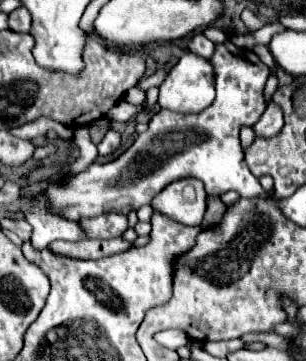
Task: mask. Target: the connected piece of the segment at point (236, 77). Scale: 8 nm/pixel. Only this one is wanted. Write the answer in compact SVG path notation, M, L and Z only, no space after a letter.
M225 44L215 46L209 62L215 70L217 90L211 106L197 114L159 110L149 120L147 132L139 134L131 148L119 158L105 164L93 162L87 170L69 178L53 178L41 192L47 196L47 210L55 216L77 222L111 212L127 216L131 210L151 204L161 188L187 176L199 178L211 196L219 196L225 190L235 190L241 196L267 196L245 164L239 130L243 126L253 126L267 108L263 90L269 68L261 60L251 62L233 54Z

